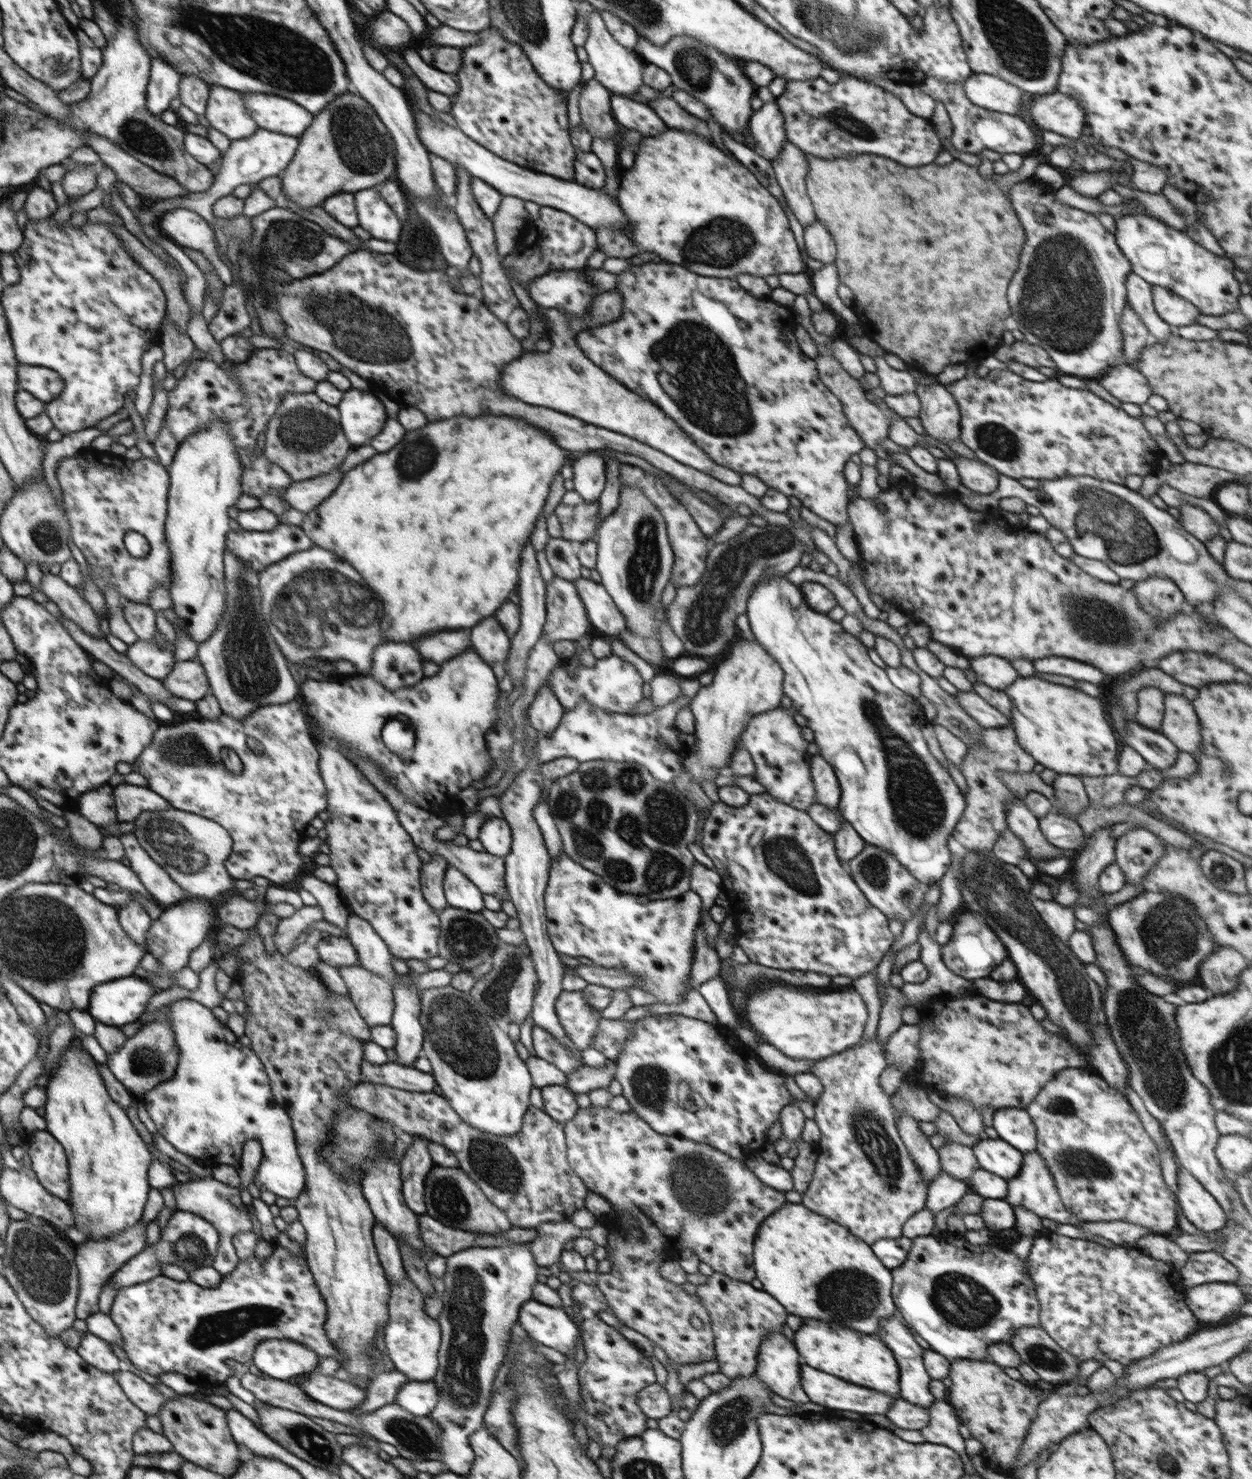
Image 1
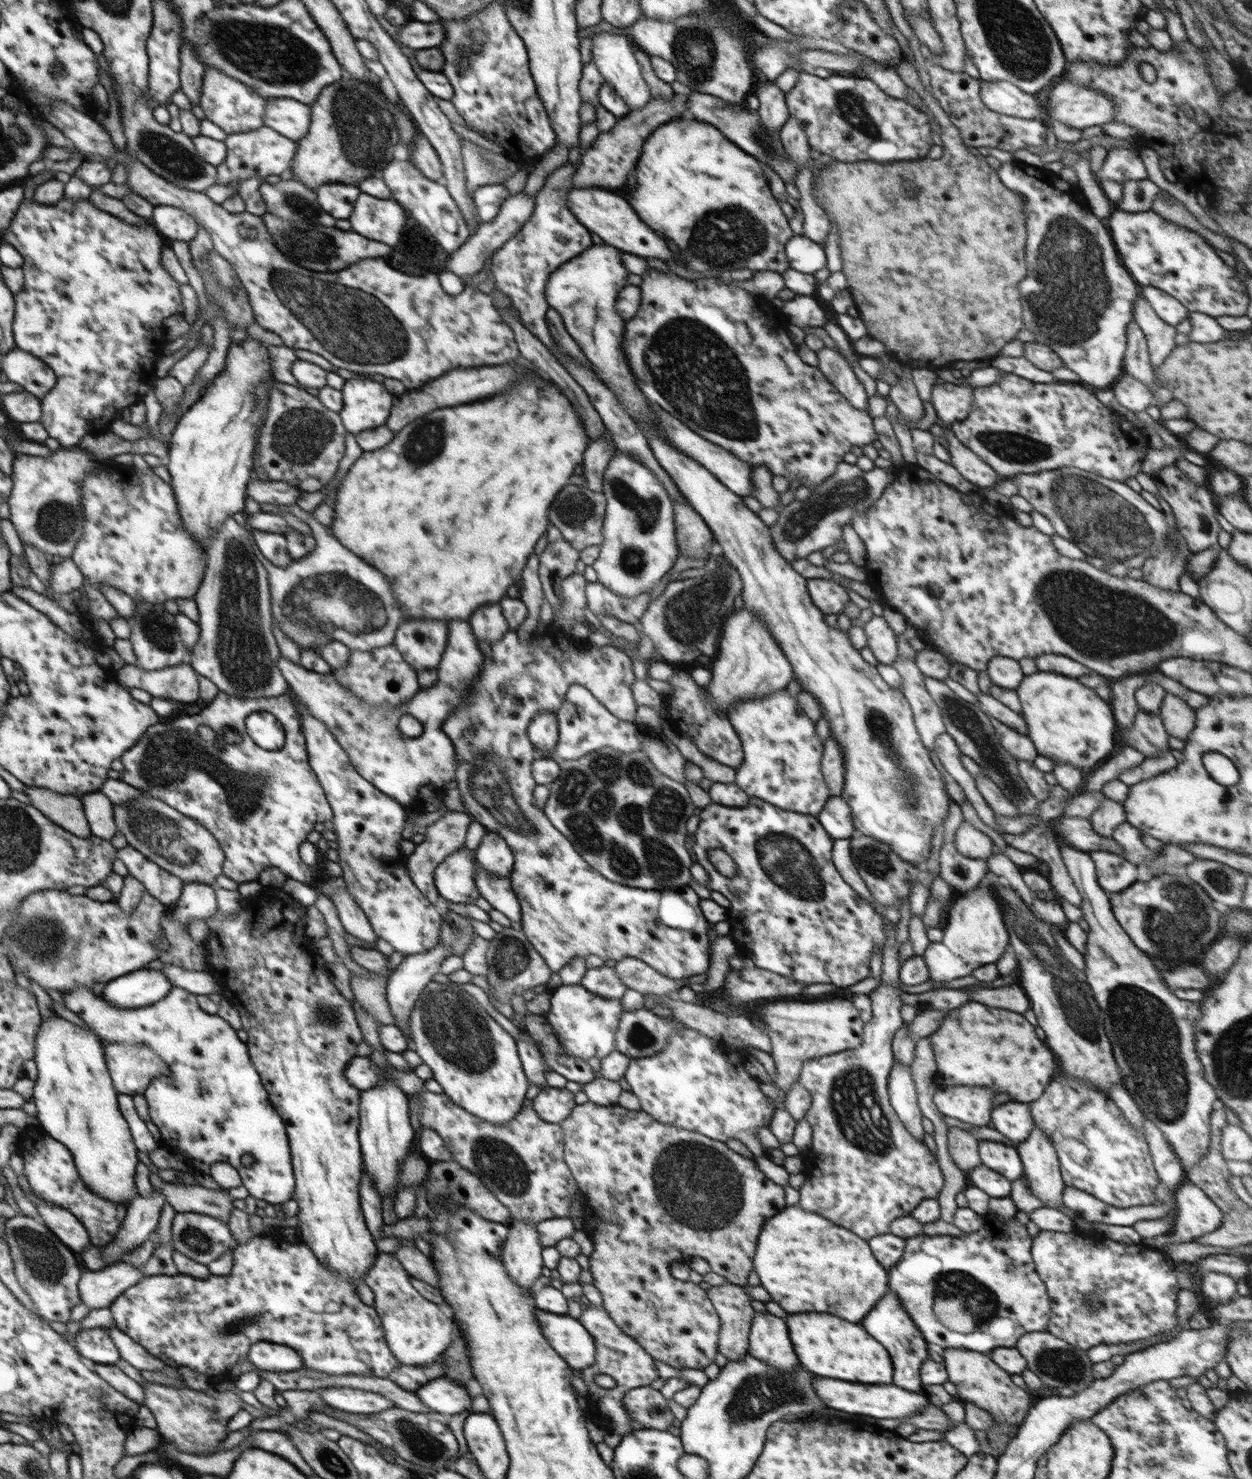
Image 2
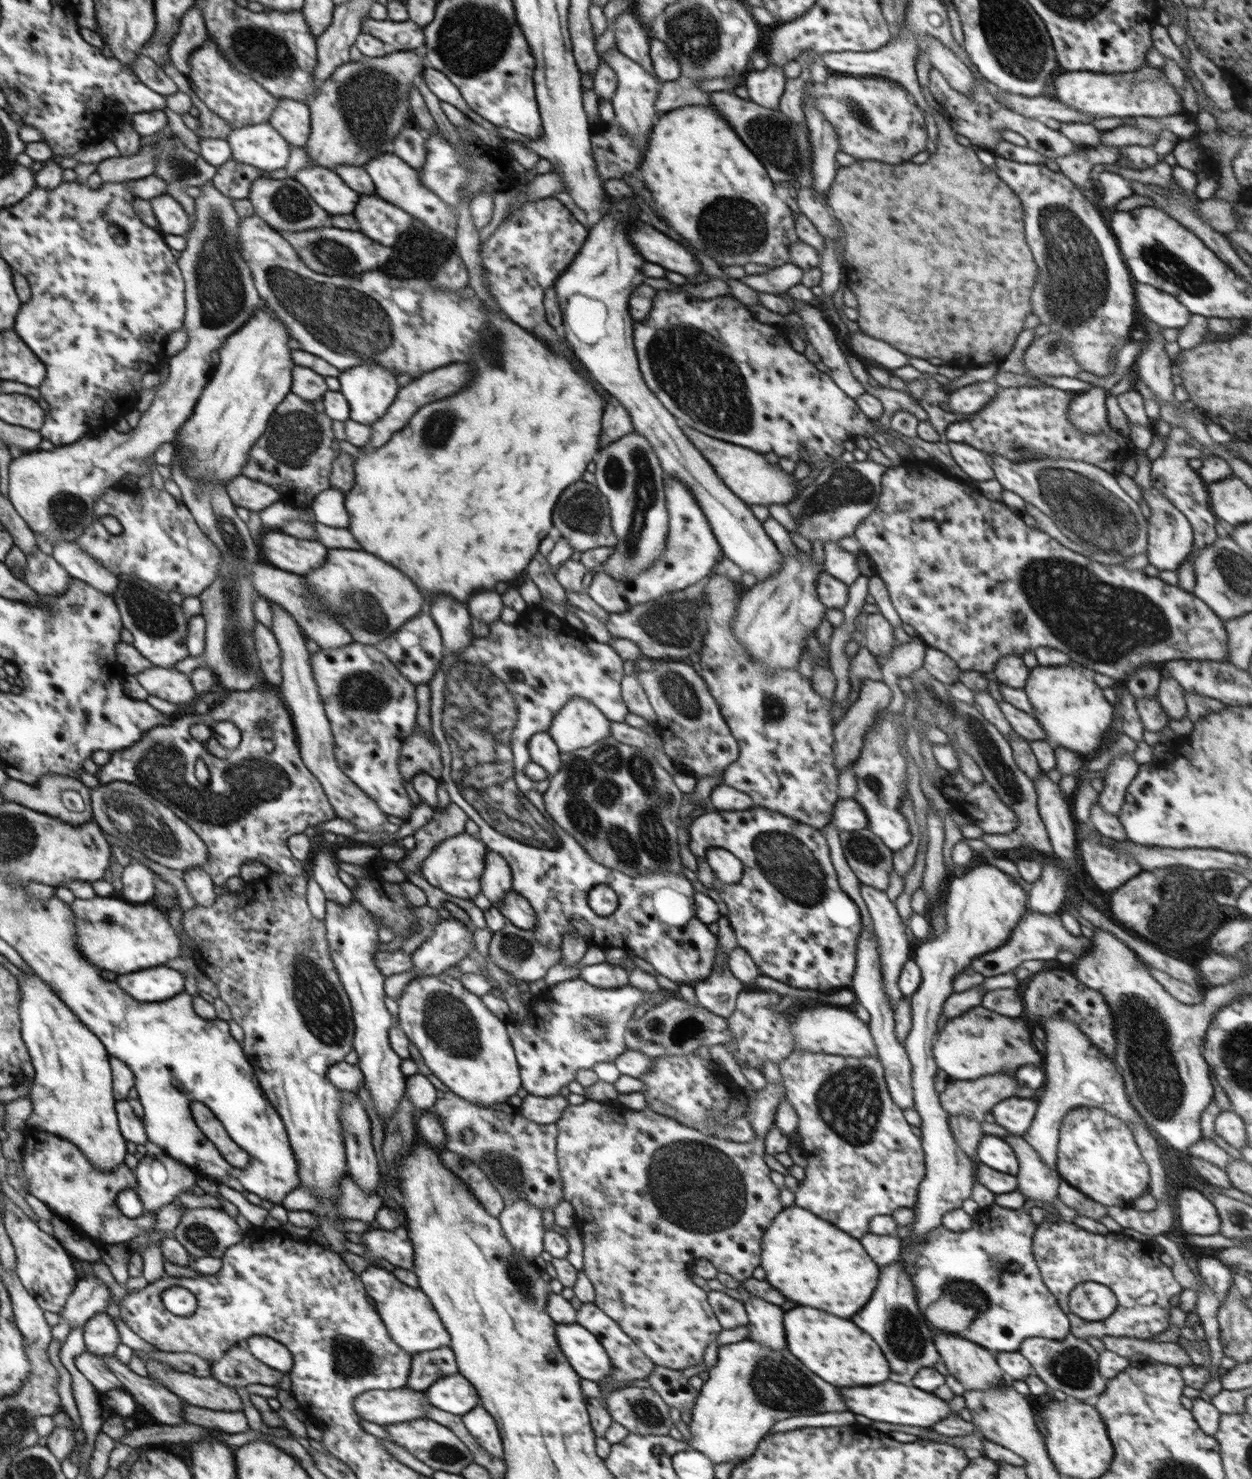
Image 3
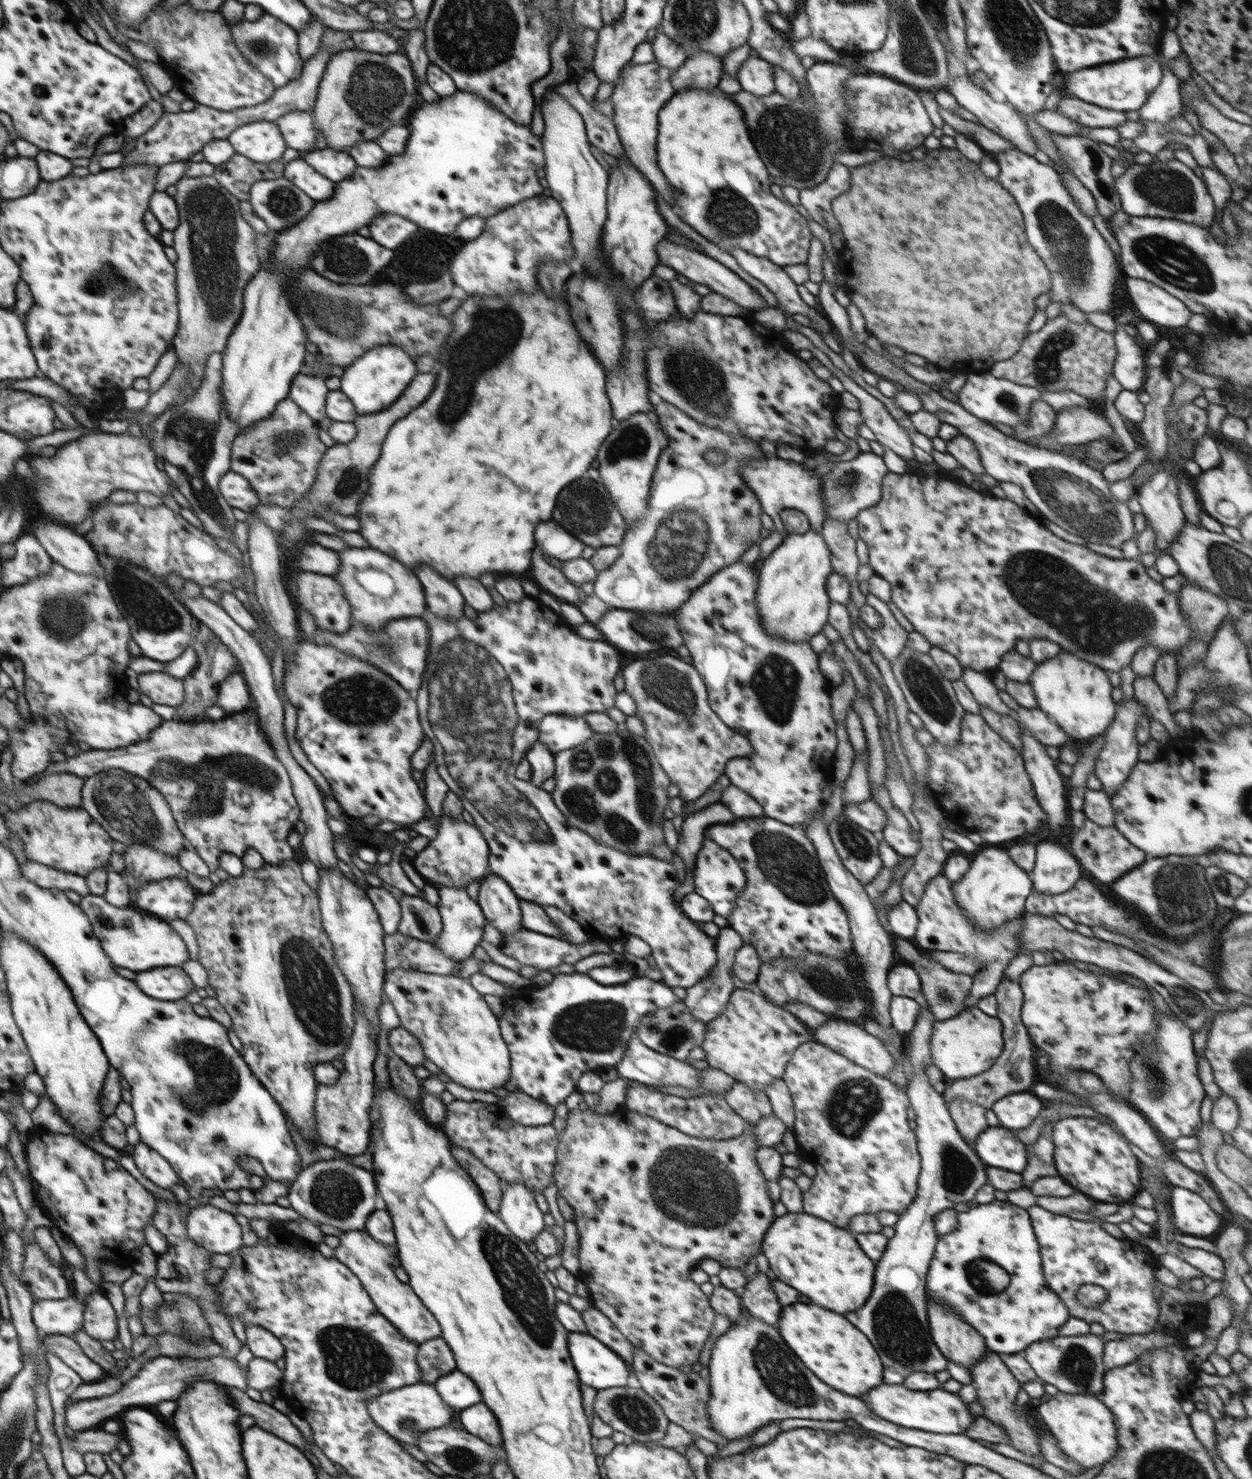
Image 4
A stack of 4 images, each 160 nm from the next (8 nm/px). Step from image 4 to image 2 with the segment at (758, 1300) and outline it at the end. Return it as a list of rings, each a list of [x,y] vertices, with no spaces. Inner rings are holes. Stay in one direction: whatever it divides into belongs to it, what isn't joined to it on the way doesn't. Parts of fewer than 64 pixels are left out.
[[[772,1311],[765,1314],[755,1313],[750,1329],[748,1353],[780,1371],[792,1372],[800,1366],[792,1350],[784,1318]]]

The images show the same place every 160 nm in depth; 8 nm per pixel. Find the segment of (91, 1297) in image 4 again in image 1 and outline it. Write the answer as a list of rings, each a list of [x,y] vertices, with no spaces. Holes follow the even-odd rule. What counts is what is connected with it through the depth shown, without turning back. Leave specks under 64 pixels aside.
[[[89,1331],[81,1338],[80,1345],[76,1350],[86,1363],[104,1373],[116,1374],[123,1369],[123,1364],[114,1355],[108,1342]]]

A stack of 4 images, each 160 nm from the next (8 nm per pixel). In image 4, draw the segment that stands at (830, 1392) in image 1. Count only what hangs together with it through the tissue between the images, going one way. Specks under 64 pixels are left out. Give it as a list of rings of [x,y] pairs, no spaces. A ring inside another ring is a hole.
[[[880,1384],[876,1386],[876,1390],[870,1390],[866,1396],[862,1396],[862,1400],[870,1406],[870,1410],[874,1414],[878,1414],[880,1418],[894,1422],[898,1426],[904,1428],[916,1428],[928,1433],[934,1434],[963,1434],[966,1428],[972,1426],[972,1420],[976,1417],[972,1416],[969,1411],[968,1403],[958,1398],[959,1394],[952,1394],[942,1388],[938,1390],[930,1390],[930,1392],[912,1392],[908,1388],[900,1386],[886,1386]]]

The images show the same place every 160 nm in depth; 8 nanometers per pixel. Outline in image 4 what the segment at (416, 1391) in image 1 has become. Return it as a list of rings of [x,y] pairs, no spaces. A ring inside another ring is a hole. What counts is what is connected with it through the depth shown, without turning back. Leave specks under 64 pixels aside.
[[[458,1369],[442,1376],[433,1386],[455,1413],[483,1403],[476,1384]]]

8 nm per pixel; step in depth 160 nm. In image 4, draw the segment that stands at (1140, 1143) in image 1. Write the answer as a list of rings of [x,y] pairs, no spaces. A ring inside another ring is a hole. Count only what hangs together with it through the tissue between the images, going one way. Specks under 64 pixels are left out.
[[[1070,1116],[1056,1120],[1052,1133],[1055,1146],[1053,1164],[1059,1176],[1073,1186],[1076,1192],[1088,1195],[1097,1202],[1113,1202],[1119,1206],[1130,1203],[1141,1192],[1140,1161],[1132,1153],[1125,1136],[1114,1130],[1109,1123],[1101,1122],[1094,1117]]]

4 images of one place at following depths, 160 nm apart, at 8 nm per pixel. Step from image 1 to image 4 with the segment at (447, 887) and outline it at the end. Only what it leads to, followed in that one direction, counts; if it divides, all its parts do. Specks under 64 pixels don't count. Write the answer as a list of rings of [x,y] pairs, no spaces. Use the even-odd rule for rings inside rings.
[[[441,816],[437,835],[427,847],[417,852],[412,865],[427,883],[435,886],[467,888],[473,881],[482,880],[490,873],[489,856],[488,843],[475,824],[468,824],[462,818]]]

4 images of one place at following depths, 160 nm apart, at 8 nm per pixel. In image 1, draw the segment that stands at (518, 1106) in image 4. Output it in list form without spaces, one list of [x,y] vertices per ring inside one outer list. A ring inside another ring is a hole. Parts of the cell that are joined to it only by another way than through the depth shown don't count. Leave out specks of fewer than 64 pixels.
[[[550,1085],[541,1088],[544,1112],[560,1123],[574,1118],[579,1106],[575,1093],[564,1085]]]

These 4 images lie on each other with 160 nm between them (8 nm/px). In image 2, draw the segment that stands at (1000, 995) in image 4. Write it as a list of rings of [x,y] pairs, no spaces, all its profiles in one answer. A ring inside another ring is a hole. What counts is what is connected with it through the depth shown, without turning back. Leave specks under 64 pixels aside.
[[[943,1086],[934,1093],[936,1108],[946,1116],[957,1118],[974,1126],[984,1127],[991,1120],[994,1108],[994,1087]]]

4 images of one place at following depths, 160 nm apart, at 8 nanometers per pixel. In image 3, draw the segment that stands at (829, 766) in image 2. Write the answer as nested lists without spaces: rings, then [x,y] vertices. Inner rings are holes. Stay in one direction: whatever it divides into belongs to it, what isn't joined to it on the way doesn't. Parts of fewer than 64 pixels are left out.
[[[864,678],[861,683],[860,694],[856,703],[834,724],[833,728],[834,765],[839,773],[859,757],[866,731],[873,726],[878,712],[882,709],[886,709],[891,700],[891,690],[884,682]]]

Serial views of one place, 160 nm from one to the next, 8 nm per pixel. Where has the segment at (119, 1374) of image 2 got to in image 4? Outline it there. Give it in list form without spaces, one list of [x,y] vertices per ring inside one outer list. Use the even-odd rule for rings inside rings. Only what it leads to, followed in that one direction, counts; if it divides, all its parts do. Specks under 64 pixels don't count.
[[[52,1334],[44,1338],[46,1351],[54,1353],[72,1371],[76,1372],[85,1383],[98,1383],[108,1375],[102,1367],[92,1362],[83,1353],[82,1347],[69,1335]]]

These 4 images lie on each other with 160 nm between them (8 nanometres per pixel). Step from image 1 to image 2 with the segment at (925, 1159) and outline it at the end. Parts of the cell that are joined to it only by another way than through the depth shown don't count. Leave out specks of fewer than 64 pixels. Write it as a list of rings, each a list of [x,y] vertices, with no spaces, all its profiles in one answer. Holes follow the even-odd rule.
[[[895,1060],[890,1071],[887,1089],[889,1102],[899,1119],[918,1142],[924,1143],[923,1114],[917,1103],[917,1092],[910,1066]]]

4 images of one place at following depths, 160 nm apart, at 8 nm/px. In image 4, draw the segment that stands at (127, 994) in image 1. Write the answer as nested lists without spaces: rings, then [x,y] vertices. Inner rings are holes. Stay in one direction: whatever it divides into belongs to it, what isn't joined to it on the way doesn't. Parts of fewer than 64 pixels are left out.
[[[160,967],[140,972],[133,980],[144,994],[158,1000],[177,1001],[195,989],[182,967]]]

